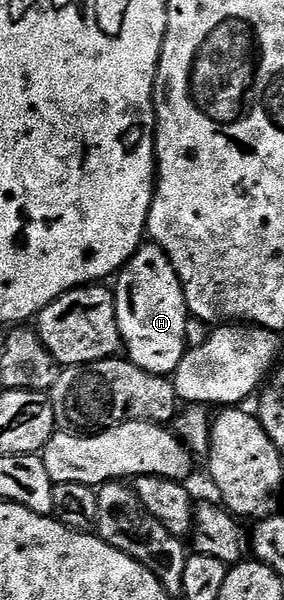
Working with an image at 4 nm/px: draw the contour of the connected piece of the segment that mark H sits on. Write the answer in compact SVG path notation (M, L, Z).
M145 243L124 265L116 282L114 295L118 330L127 359L155 376L175 373L186 353L184 343L188 340L190 313L184 288L170 258L158 245Z

